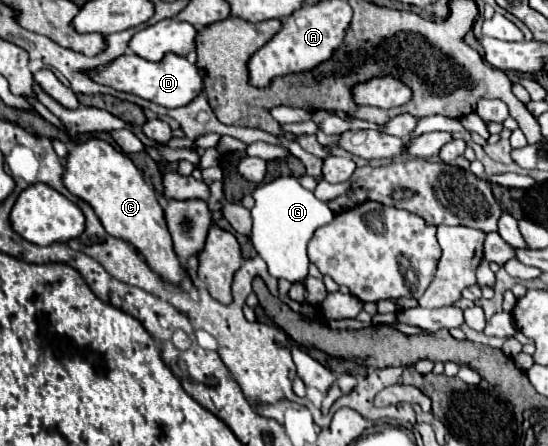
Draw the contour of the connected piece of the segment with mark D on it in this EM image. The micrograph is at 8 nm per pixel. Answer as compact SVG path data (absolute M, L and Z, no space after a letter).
M122 55L118 59L114 59L114 63L100 67L96 73L92 73L92 77L118 91L134 93L134 95L148 99L152 103L158 103L162 107L176 109L176 107L184 107L184 105L192 103L194 97L200 95L200 91L204 89L206 73L202 69L198 69L196 63L192 63L180 55L166 55L162 61L146 61L138 55Z

